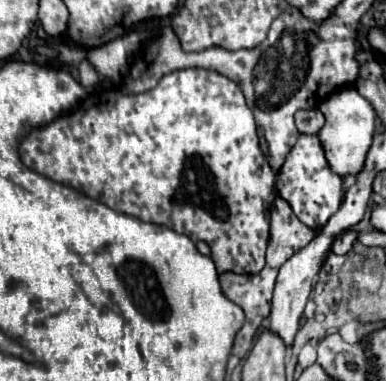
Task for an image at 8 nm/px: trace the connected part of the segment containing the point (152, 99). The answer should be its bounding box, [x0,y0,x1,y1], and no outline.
[19,67,343,273]

